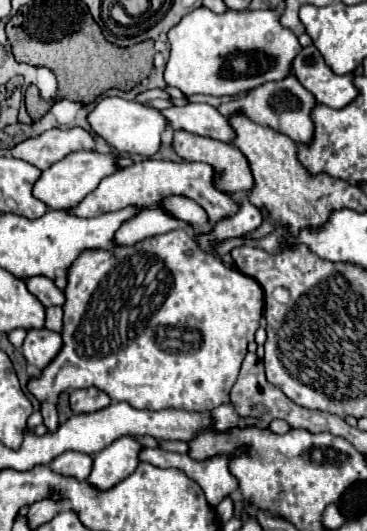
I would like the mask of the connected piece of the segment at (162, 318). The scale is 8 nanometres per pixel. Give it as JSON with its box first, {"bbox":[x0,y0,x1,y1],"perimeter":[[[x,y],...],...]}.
{"bbox":[28,230,264,432],"perimeter":[[[172,230],[172,232],[160,234],[160,236],[146,238],[146,240],[138,242],[136,246],[116,246],[112,250],[86,250],[66,270],[66,280],[68,280],[68,284],[64,288],[66,300],[62,304],[64,326],[60,332],[64,344],[62,344],[60,352],[56,354],[56,358],[46,368],[42,368],[40,376],[34,376],[28,380],[28,392],[34,394],[34,398],[40,402],[40,412],[42,412],[44,424],[50,432],[54,432],[58,428],[56,404],[58,404],[58,396],[66,390],[96,386],[98,390],[106,392],[112,400],[124,400],[138,410],[176,408],[176,410],[190,410],[190,412],[208,412],[208,410],[214,410],[216,406],[228,402],[230,388],[234,386],[240,364],[246,356],[246,346],[250,340],[254,340],[254,332],[260,326],[260,318],[262,318],[262,310],[264,310],[264,290],[258,286],[258,282],[254,278],[244,276],[242,272],[224,266],[220,258],[202,252],[186,230]]]}

